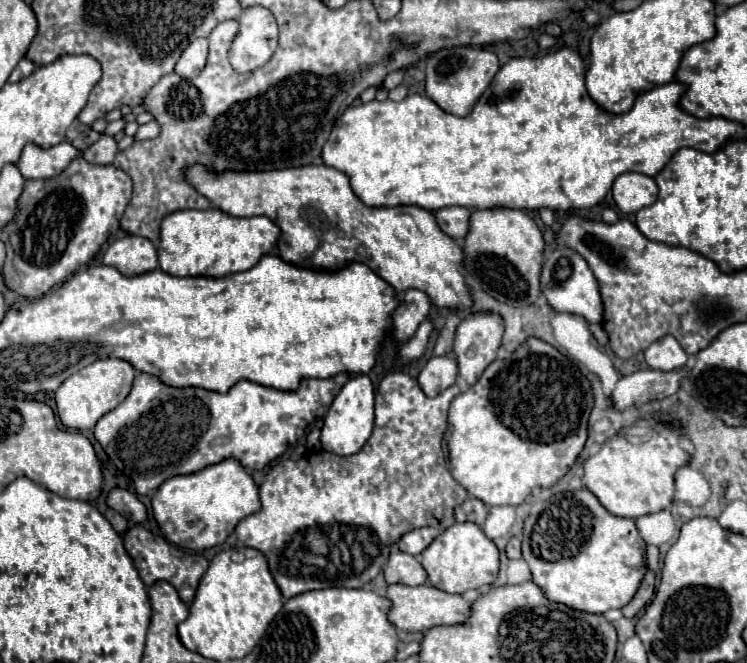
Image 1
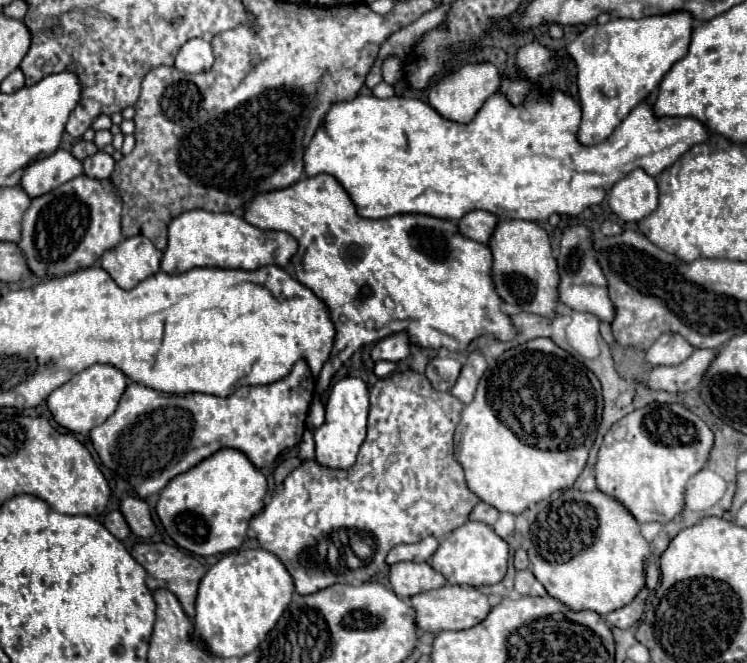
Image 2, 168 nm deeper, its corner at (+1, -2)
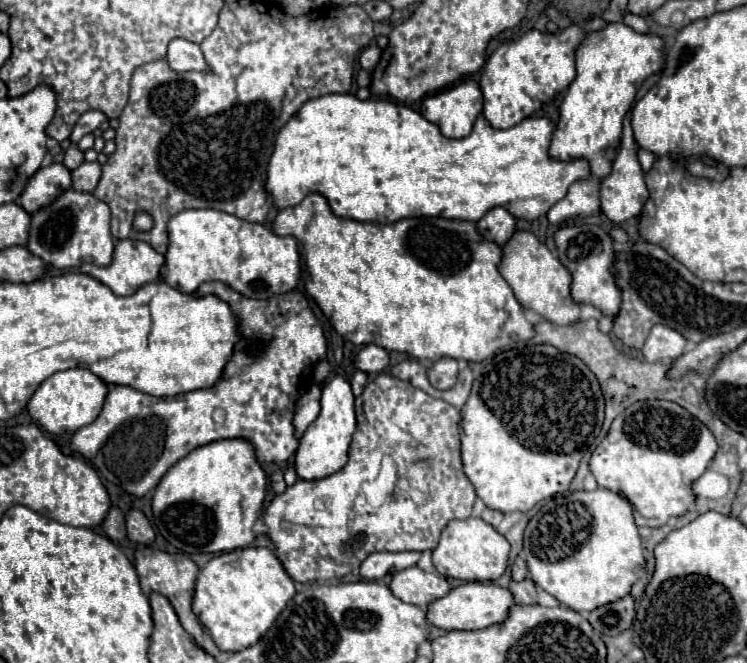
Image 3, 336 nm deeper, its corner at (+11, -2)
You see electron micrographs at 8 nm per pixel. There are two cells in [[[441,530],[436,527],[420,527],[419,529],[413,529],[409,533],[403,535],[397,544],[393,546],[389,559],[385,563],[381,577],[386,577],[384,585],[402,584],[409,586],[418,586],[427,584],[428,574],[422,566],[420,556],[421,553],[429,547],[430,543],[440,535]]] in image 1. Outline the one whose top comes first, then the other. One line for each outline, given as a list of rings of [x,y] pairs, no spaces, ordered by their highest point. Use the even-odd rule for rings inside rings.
[[[420,527],[419,529],[413,529],[409,533],[403,535],[396,546],[402,550],[403,553],[409,553],[409,555],[421,556],[421,553],[429,547],[430,543],[440,535],[441,530],[436,527]]]
[[[395,545],[384,565],[381,577],[386,577],[384,583],[386,586],[394,584],[418,586],[427,584],[428,574],[424,570],[419,556],[403,553]]]

